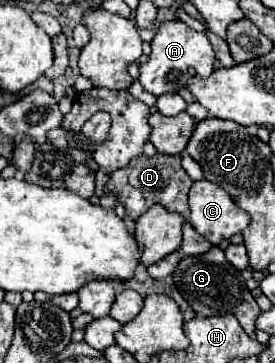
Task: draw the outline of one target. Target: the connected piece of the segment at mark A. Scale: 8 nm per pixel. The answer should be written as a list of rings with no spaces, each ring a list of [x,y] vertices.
[[[164,21],[152,41],[152,53],[148,63],[140,65],[140,85],[150,91],[152,95],[160,97],[164,93],[178,93],[182,87],[188,85],[190,71],[194,69],[200,77],[208,77],[214,71],[214,51],[206,37],[206,33],[198,33],[190,29],[182,21]]]

